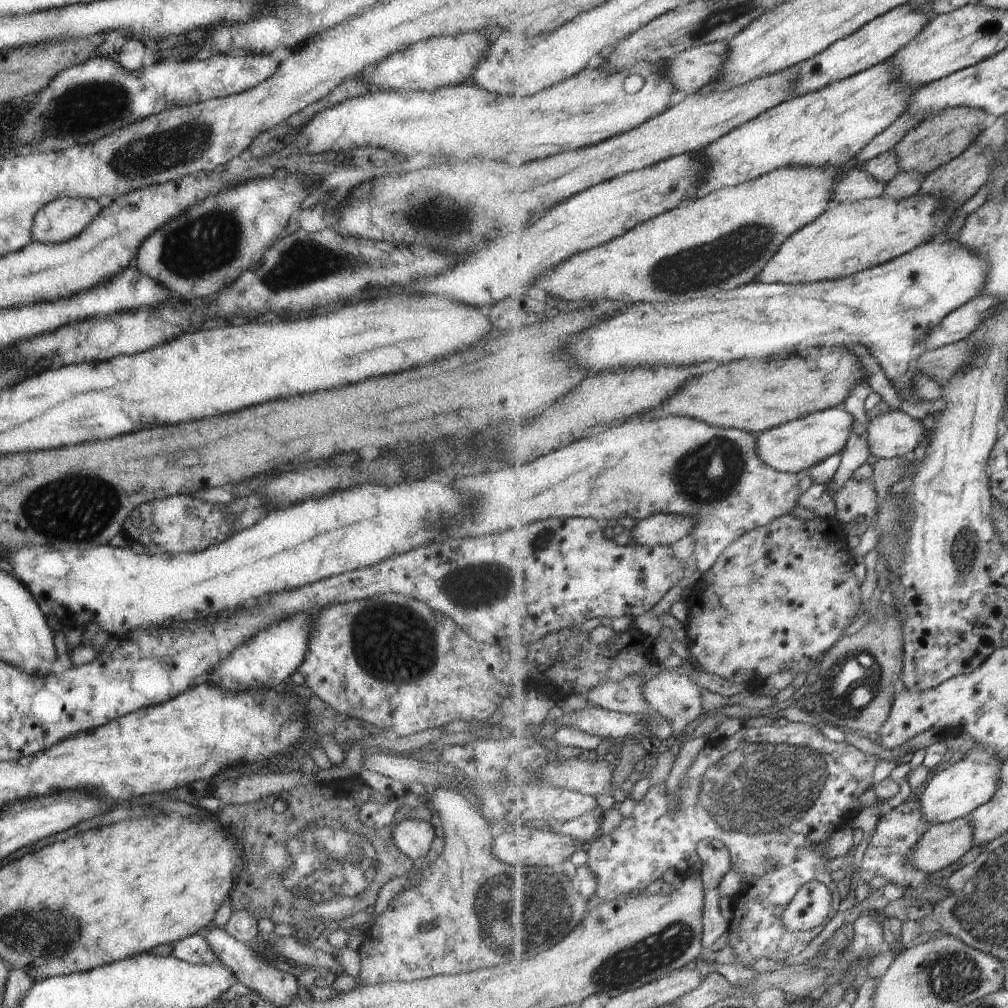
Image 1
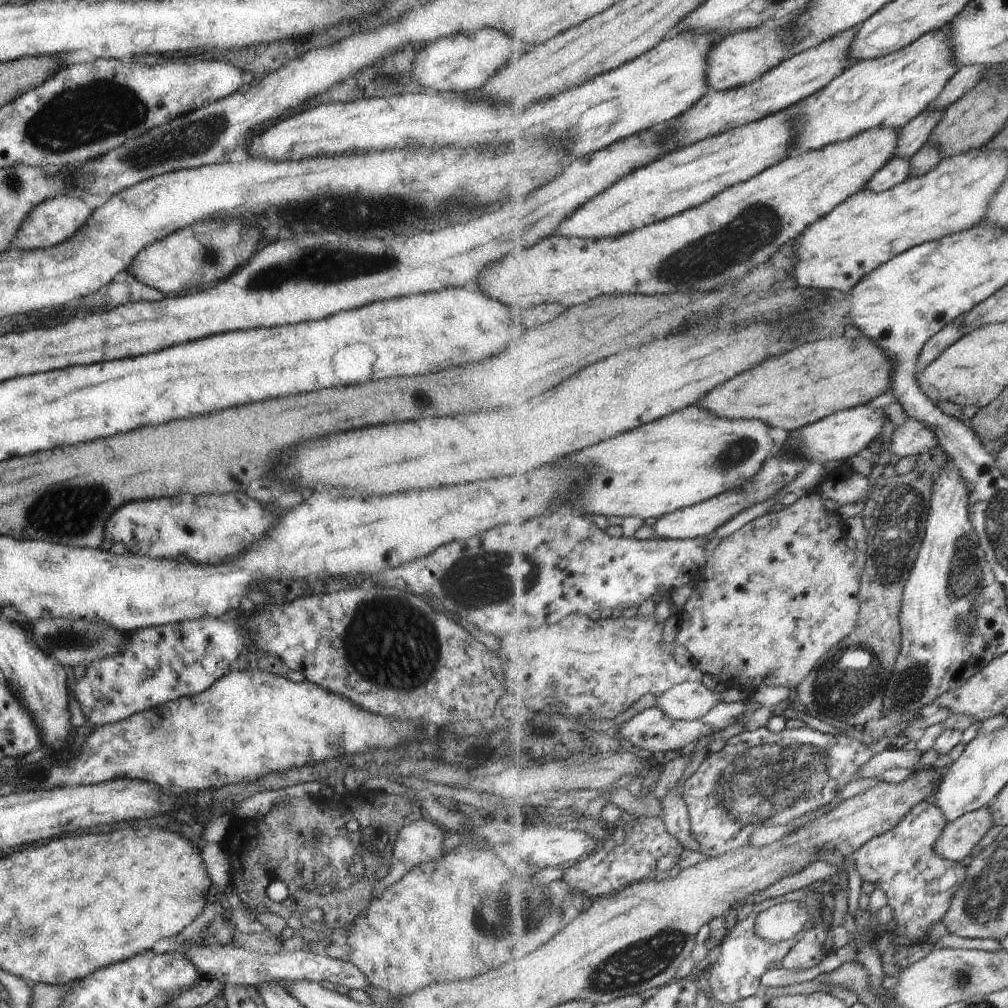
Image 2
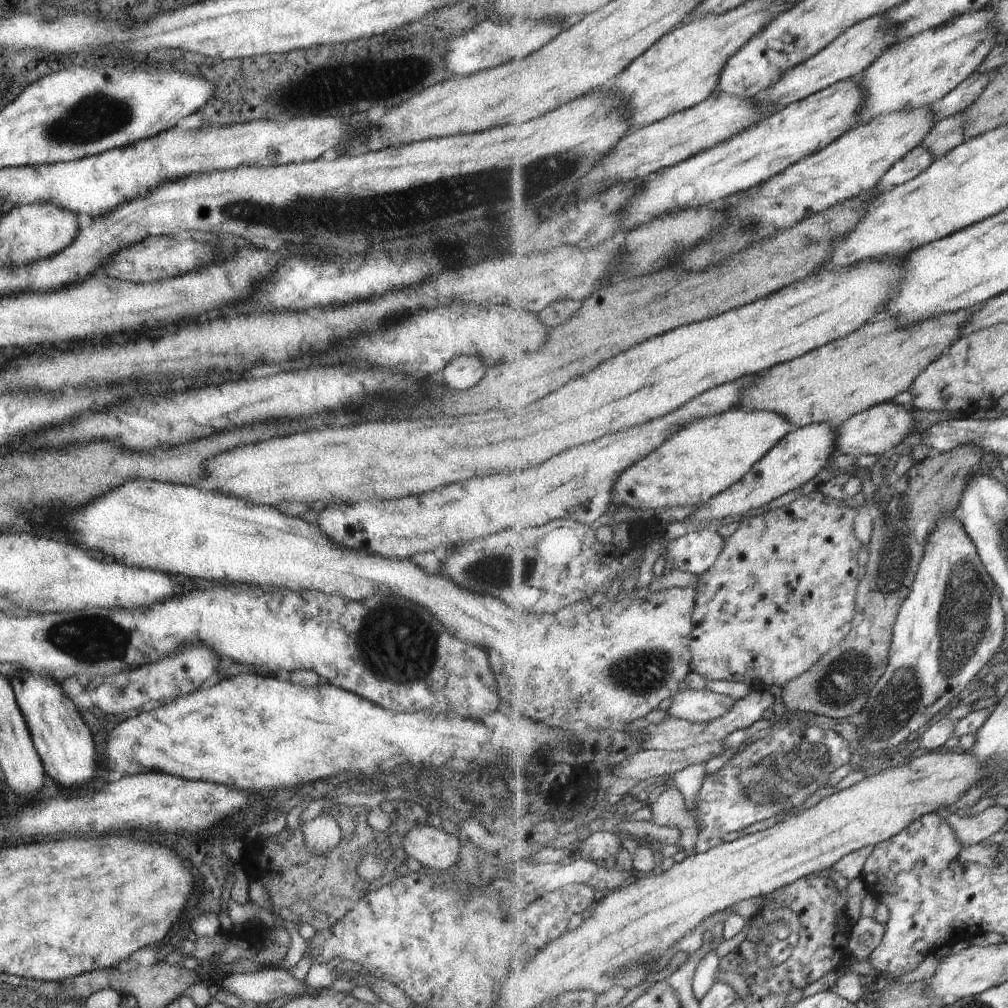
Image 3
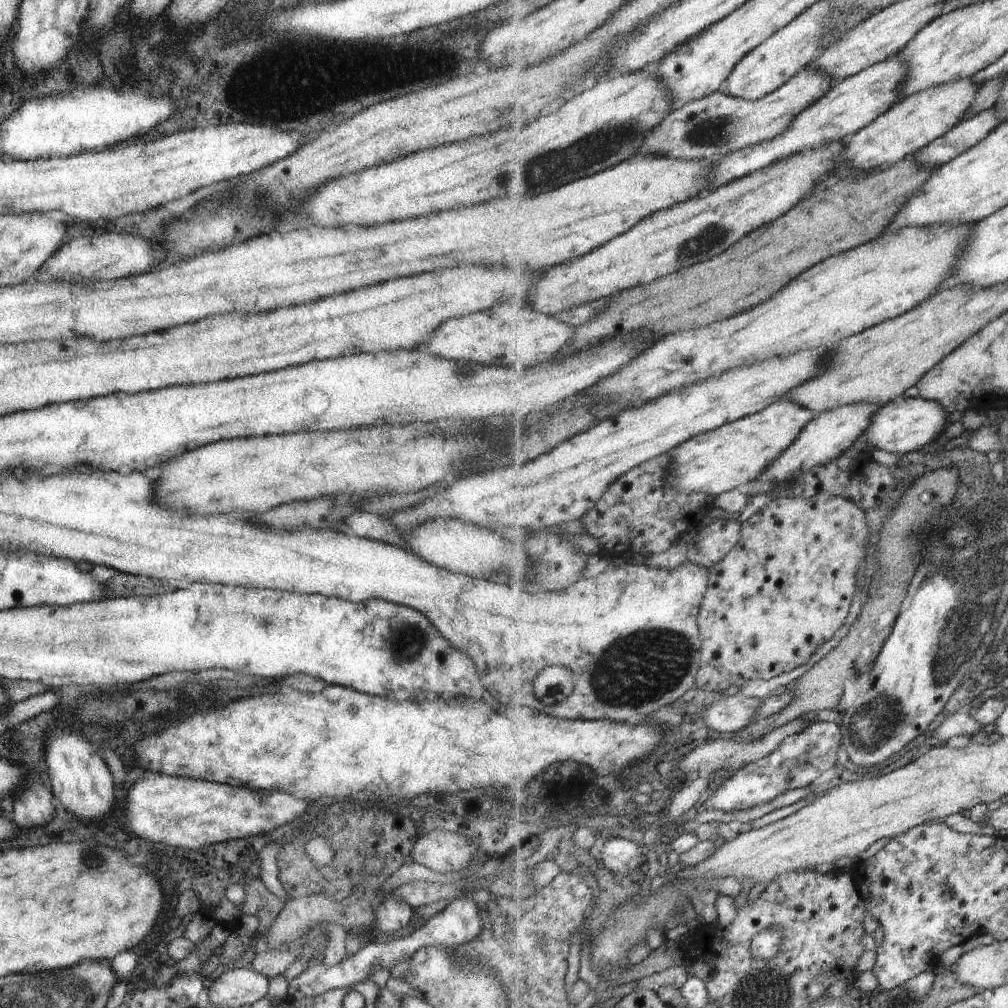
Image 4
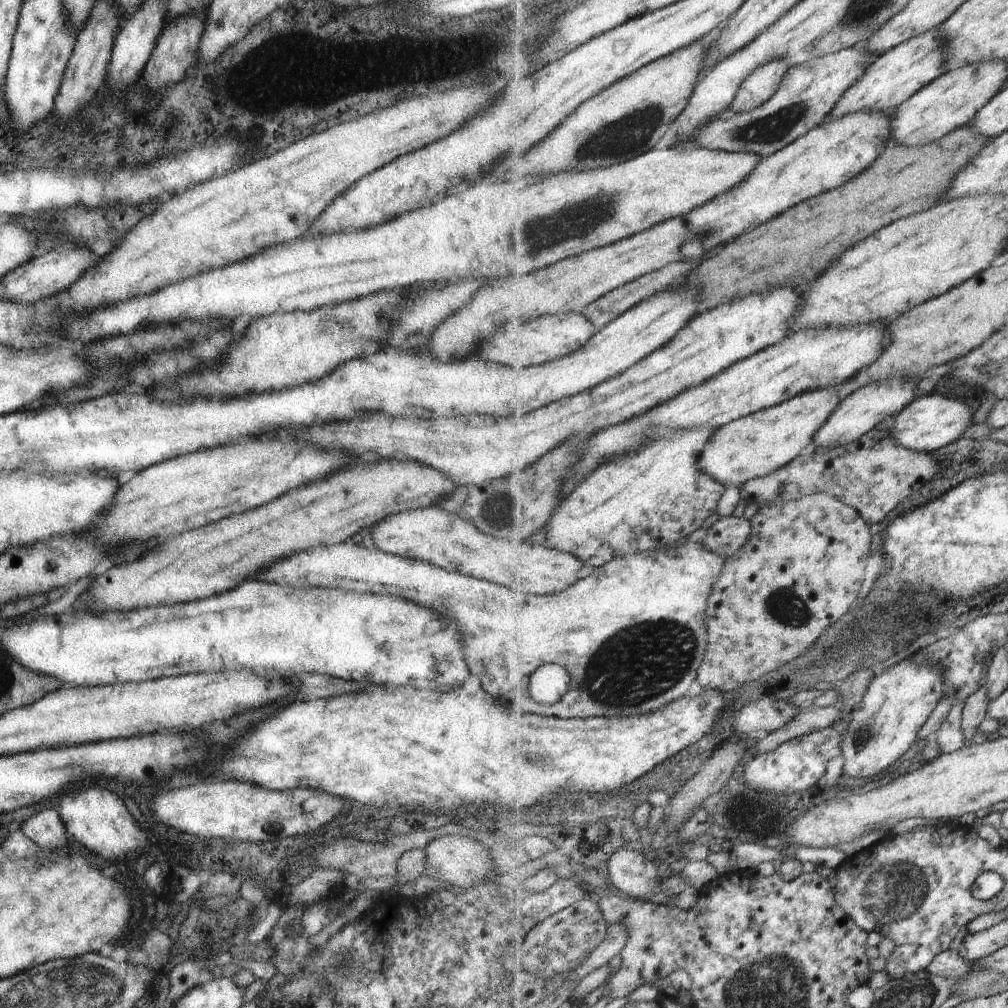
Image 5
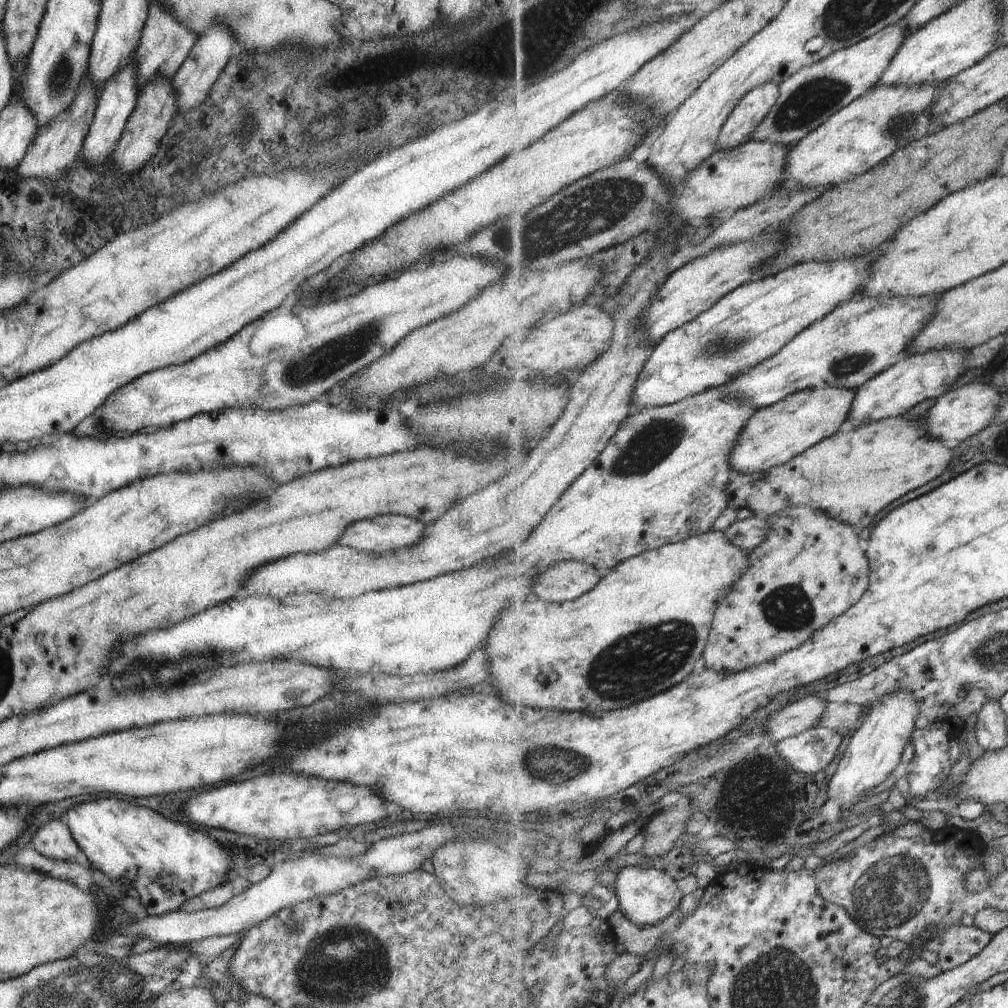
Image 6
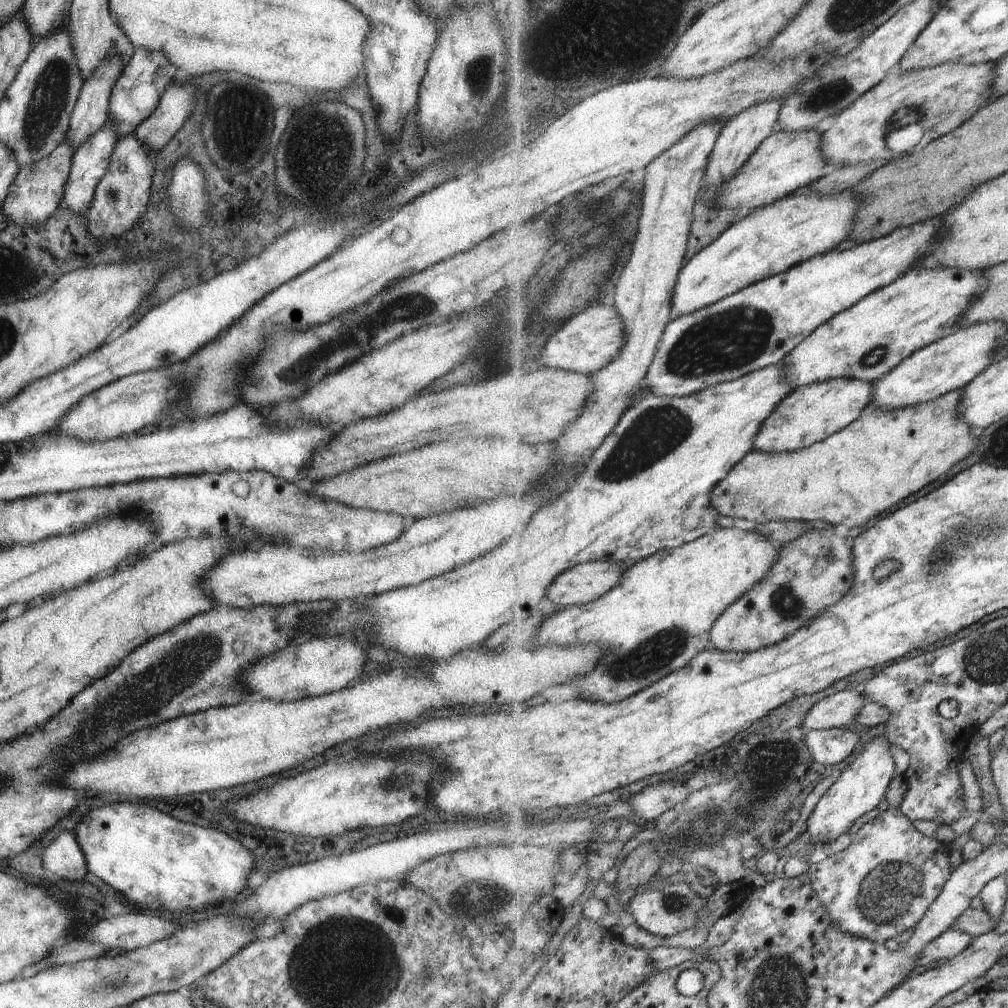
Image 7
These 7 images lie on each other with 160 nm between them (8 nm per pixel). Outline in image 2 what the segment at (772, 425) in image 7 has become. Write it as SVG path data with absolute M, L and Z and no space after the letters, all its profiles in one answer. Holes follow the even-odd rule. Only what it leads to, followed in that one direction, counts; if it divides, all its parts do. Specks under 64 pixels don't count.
M695 404L661 420L640 426L623 436L601 442L579 454L573 454L575 464L583 465L590 472L590 480L586 483L584 492L576 497L576 510L611 518L638 516L647 520L718 497L725 491L745 484L761 470L763 463L775 449L769 428L766 422L759 419L721 418Z

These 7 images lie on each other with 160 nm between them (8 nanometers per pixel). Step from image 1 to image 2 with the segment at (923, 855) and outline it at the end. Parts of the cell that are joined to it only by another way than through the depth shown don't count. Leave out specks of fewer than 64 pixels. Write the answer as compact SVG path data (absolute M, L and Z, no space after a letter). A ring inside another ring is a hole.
M983 807L961 818L948 821L947 828L936 844L936 851L953 862L963 862L967 856L972 857L975 847L985 838L996 822L990 807Z

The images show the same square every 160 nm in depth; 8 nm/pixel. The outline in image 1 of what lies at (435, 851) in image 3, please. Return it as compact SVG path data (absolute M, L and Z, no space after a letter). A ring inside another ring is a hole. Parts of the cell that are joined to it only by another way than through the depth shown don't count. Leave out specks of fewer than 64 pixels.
M405 819L392 830L394 845L412 861L433 848L433 838L437 826L434 822L418 819Z

